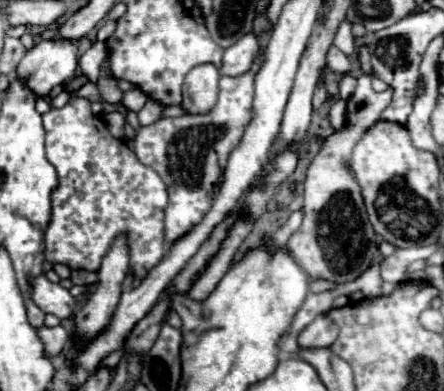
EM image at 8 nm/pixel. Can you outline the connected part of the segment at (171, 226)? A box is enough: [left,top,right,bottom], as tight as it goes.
[132,57,262,243]

